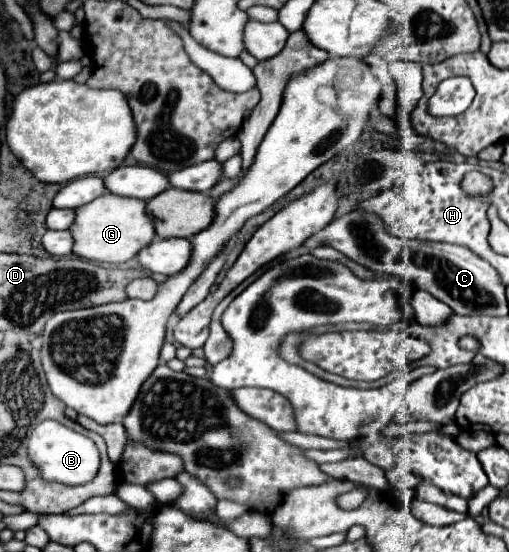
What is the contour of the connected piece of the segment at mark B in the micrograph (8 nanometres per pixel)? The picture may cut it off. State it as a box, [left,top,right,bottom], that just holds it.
[29,421,100,485]

